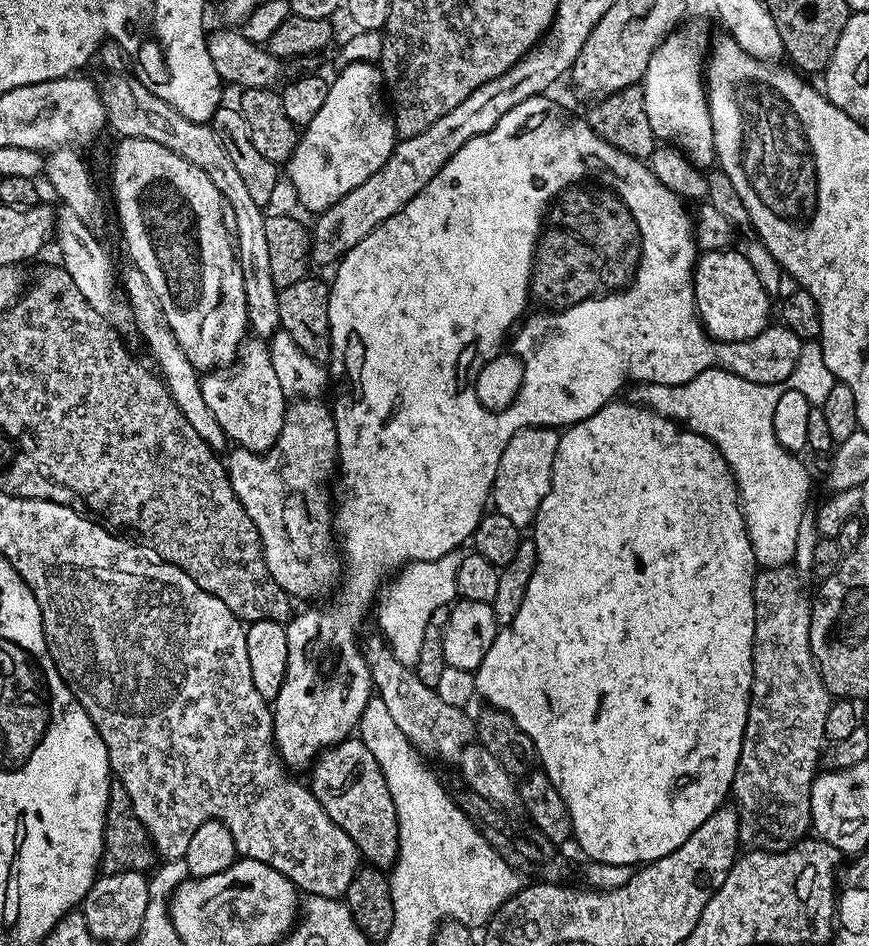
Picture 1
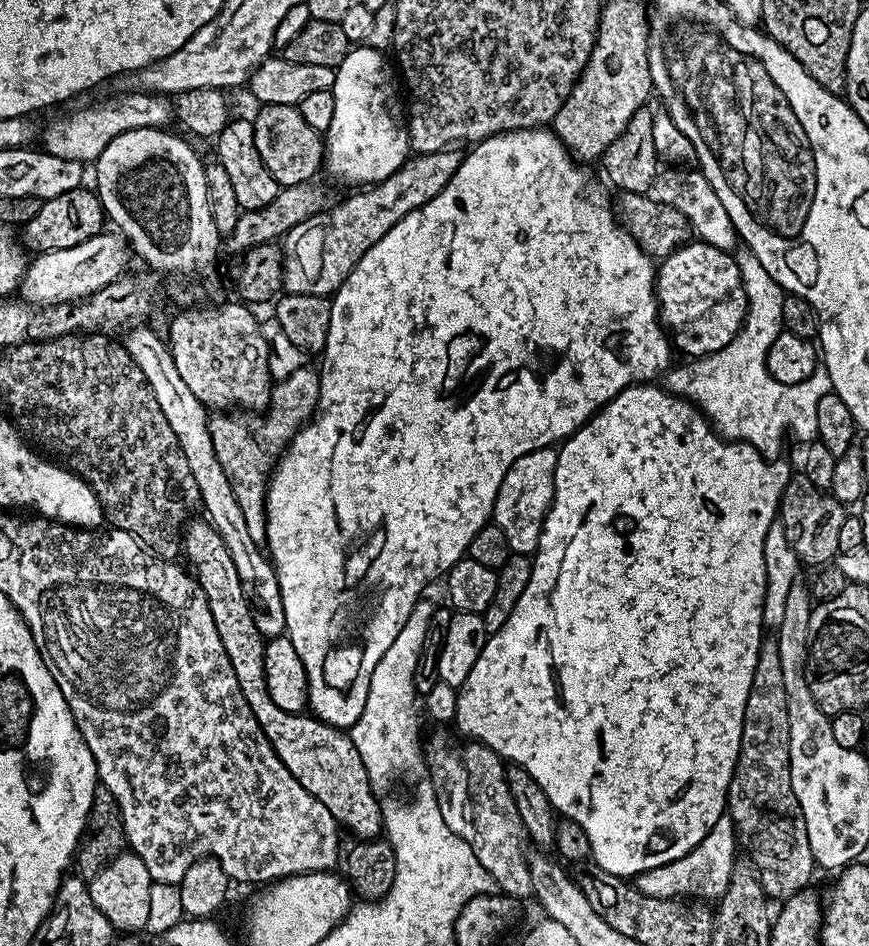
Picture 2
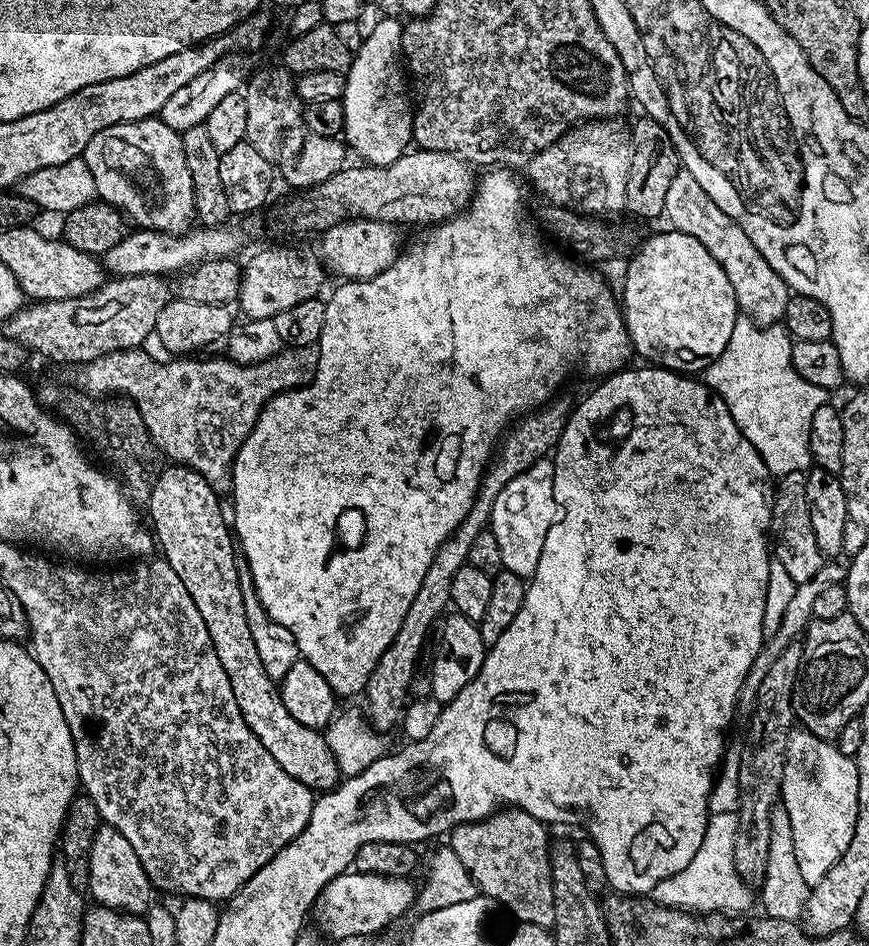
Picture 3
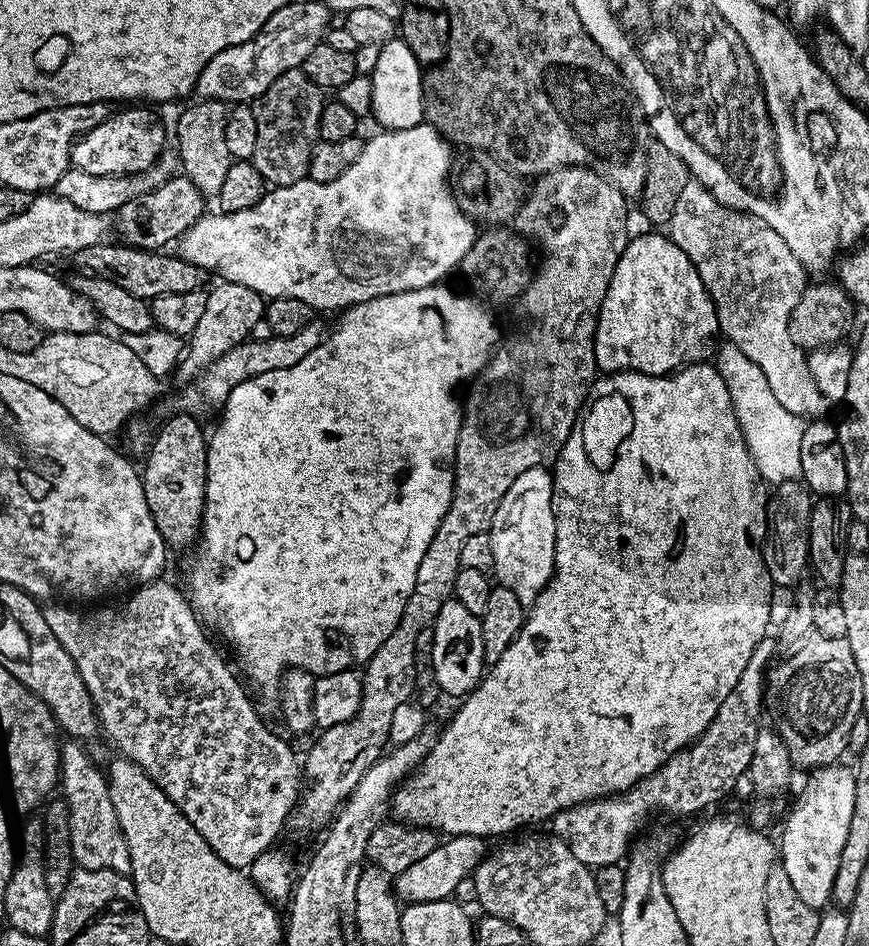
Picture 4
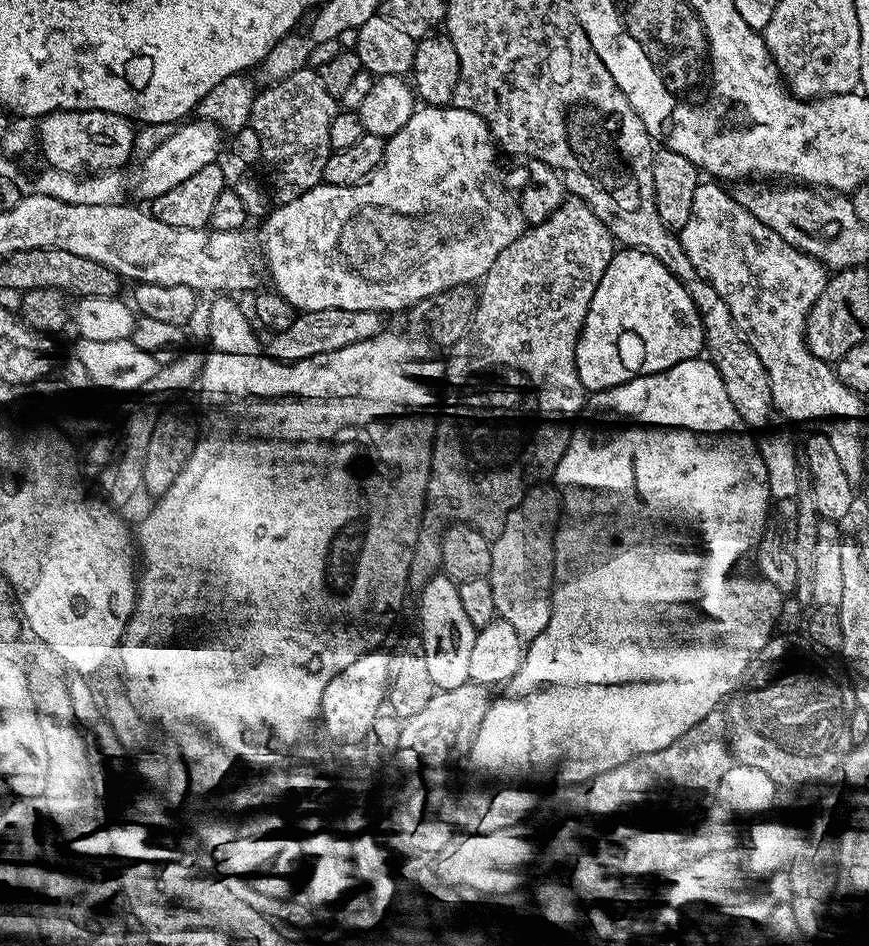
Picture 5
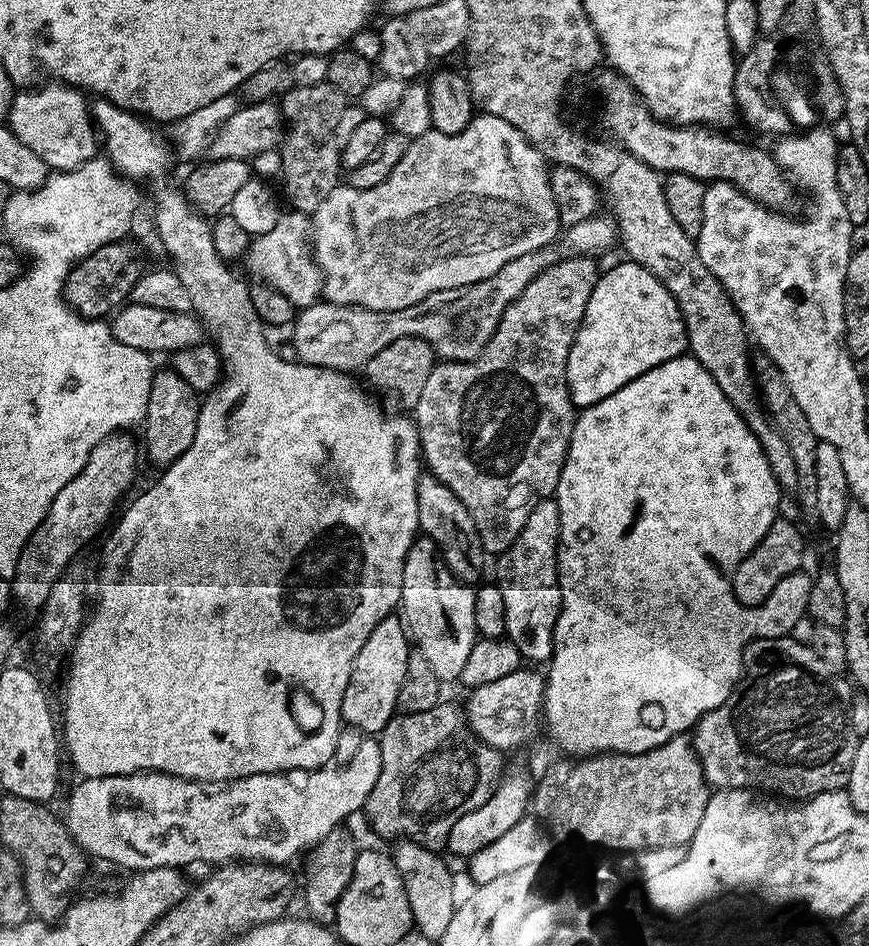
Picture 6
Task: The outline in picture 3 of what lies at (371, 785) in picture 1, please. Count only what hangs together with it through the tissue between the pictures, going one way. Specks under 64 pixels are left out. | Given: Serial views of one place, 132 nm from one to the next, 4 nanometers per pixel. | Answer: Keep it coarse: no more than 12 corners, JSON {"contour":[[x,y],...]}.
{"contour":[[173,463],[148,490],[246,726],[313,790],[342,773],[258,658],[221,497]]}

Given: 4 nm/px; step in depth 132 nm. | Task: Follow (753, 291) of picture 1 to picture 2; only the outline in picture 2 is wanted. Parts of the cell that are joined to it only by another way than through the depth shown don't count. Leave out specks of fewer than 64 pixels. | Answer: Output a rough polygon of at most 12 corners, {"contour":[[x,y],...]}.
{"contour":[[732,252],[661,259],[660,319],[677,353],[709,356],[748,313]]}

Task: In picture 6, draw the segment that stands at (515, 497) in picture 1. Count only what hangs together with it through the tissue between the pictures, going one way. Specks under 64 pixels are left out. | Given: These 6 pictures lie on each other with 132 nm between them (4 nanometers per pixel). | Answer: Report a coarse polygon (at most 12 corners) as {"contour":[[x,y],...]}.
{"contour":[[538,502],[499,557],[506,636],[551,661],[560,511]]}

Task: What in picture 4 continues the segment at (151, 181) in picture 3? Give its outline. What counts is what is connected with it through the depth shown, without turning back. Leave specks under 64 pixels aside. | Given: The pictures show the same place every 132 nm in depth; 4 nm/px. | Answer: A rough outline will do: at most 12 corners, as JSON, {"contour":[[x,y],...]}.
{"contour":[[148,106],[113,111],[72,145],[99,176],[151,168],[164,128]]}

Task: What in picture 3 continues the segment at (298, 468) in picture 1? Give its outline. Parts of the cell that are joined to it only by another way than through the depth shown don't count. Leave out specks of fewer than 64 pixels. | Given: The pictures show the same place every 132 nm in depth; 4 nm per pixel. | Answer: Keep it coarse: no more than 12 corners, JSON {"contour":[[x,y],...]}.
{"contour":[[140,348],[75,369],[123,394],[153,444],[217,494],[274,396],[301,388],[320,349],[257,364]]}

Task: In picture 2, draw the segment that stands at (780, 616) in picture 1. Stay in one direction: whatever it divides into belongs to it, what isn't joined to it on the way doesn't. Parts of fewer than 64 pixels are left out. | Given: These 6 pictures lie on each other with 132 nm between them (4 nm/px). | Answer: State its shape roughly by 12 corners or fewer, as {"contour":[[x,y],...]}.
{"contour":[[775,643],[744,703],[732,819],[769,901],[809,887]]}

